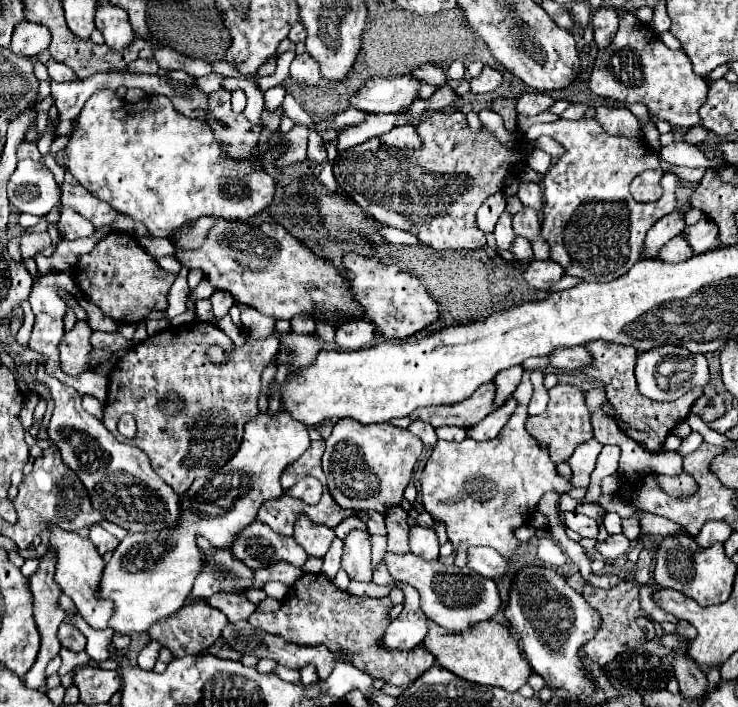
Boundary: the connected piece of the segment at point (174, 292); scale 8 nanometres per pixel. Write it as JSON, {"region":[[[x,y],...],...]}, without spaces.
{"region":[[[187,268],[181,270],[181,274],[177,276],[175,284],[171,286],[169,294],[167,294],[167,300],[169,300],[169,308],[165,310],[167,312],[167,318],[173,320],[175,316],[183,314],[185,308],[187,308],[187,296],[189,296],[189,286],[187,286]]]}

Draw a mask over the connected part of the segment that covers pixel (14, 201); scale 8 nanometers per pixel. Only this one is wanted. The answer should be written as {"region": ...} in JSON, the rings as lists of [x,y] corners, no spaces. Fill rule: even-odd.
{"region":[[[19,160],[17,170],[9,178],[7,186],[9,202],[15,210],[45,216],[53,206],[59,204],[59,186],[41,162]]]}

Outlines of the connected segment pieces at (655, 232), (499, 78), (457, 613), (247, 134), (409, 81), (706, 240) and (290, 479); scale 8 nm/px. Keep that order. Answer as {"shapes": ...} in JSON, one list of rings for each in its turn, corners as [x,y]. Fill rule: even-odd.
{"shapes":[[[[675,210],[663,218],[659,218],[659,222],[647,232],[647,238],[645,238],[645,252],[647,252],[647,258],[657,258],[657,252],[663,244],[667,244],[673,236],[679,236],[681,230],[685,228],[685,222],[683,222],[683,216],[685,212],[683,210]]],[[[483,66],[483,72],[471,80],[471,92],[497,90],[501,84],[503,84],[503,72],[491,66]]],[[[385,554],[385,566],[389,574],[399,580],[407,582],[421,594],[421,610],[425,616],[439,626],[445,626],[451,632],[463,632],[471,624],[489,620],[497,614],[501,606],[501,598],[493,580],[473,572],[471,568],[459,566],[445,566],[439,560],[425,560],[417,558],[415,554]]],[[[225,90],[213,92],[209,100],[213,118],[209,126],[215,138],[223,144],[223,150],[233,158],[251,158],[251,148],[257,144],[261,128],[245,118],[245,114],[235,114],[231,110],[231,94]]],[[[395,76],[395,78],[369,78],[353,98],[353,106],[363,112],[399,112],[407,108],[417,98],[419,82],[411,76]]],[[[703,218],[701,222],[687,226],[683,236],[689,242],[689,246],[693,248],[693,252],[701,254],[701,252],[717,246],[717,224],[709,218]]],[[[313,442],[311,448],[296,462],[293,462],[281,475],[280,482],[283,488],[290,488],[303,476],[315,476],[325,482],[325,474],[321,470],[321,454],[323,454],[325,442]]]]}

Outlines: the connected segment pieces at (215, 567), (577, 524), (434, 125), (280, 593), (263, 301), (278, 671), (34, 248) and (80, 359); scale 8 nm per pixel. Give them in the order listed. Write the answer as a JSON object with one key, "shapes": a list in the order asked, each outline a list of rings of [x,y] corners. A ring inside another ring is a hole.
{"shapes":[[[[197,538],[197,546],[209,554],[209,566],[201,570],[197,582],[191,590],[193,598],[209,598],[217,592],[235,594],[237,590],[245,590],[249,582],[253,582],[253,570],[237,560],[229,550],[209,550],[209,542]]],[[[563,512],[563,522],[567,528],[575,530],[583,538],[597,538],[597,522],[577,512]]],[[[433,112],[427,114],[423,118],[423,126],[417,126],[417,134],[423,138],[423,146],[415,152],[405,152],[405,154],[397,154],[395,152],[395,160],[397,166],[391,168],[391,174],[387,174],[387,178],[395,178],[395,180],[403,180],[405,186],[405,196],[419,196],[419,202],[415,204],[413,200],[413,208],[417,208],[417,218],[411,218],[411,234],[419,236],[423,244],[433,246],[437,250],[449,250],[449,248],[463,248],[463,250],[479,250],[485,248],[485,234],[479,230],[475,214],[477,208],[483,204],[483,200],[491,194],[501,192],[505,174],[509,174],[511,170],[517,172],[517,156],[519,156],[519,144],[513,150],[505,148],[497,138],[493,138],[487,130],[481,130],[479,134],[471,132],[465,120],[463,112],[455,112],[455,114],[441,114],[441,112]]],[[[267,582],[265,586],[263,586],[263,592],[269,596],[269,598],[275,598],[275,600],[283,600],[285,598],[285,594],[287,594],[287,586],[285,584],[281,584],[281,582]]],[[[205,216],[197,218],[193,226],[185,226],[171,244],[175,246],[175,260],[189,270],[203,270],[213,288],[227,290],[235,302],[247,304],[265,316],[291,320],[299,314],[315,316],[319,312],[327,318],[337,314],[363,318],[361,306],[349,294],[345,276],[317,258],[279,224],[225,222]]],[[[277,666],[277,668],[273,670],[273,674],[279,676],[281,680],[285,680],[285,682],[301,684],[301,682],[299,682],[299,672],[297,672],[297,670],[289,670],[289,668],[285,668],[285,666]]],[[[25,232],[19,240],[19,248],[21,248],[21,258],[23,262],[29,258],[35,258],[37,254],[41,254],[43,250],[51,248],[53,240],[51,240],[49,233],[29,233]]],[[[79,320],[71,330],[65,330],[65,338],[61,338],[61,346],[59,346],[59,360],[63,372],[77,376],[87,370],[89,352],[91,352],[89,336],[91,336],[91,328],[83,320]]]]}

